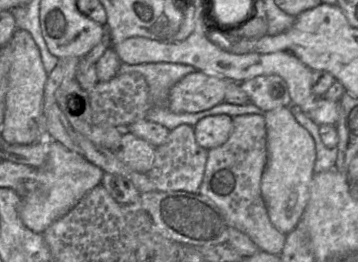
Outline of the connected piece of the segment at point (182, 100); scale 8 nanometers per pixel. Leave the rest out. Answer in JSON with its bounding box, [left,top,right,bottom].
[169,71,233,113]

